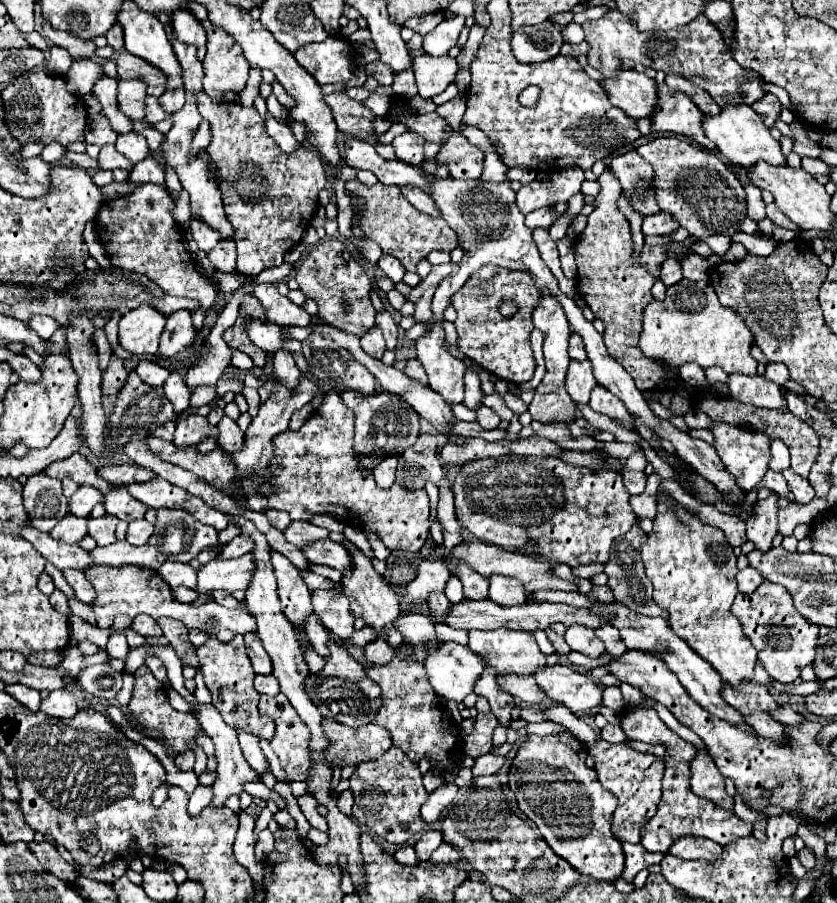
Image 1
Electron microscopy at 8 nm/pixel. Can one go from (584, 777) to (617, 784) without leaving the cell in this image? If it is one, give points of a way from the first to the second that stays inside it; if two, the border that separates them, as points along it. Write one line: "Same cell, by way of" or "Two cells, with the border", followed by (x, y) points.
Two cells, with the border (594, 768), (602, 786), (616, 795), (617, 806), (612, 816), (611, 831), (621, 843)

